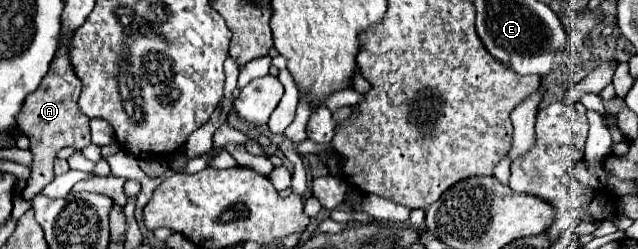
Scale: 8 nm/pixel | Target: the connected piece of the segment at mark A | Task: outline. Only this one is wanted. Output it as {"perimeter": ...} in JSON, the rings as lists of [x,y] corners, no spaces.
{"perimeter":[[[62,47],[56,53],[56,59],[50,65],[50,71],[44,75],[38,91],[34,91],[30,97],[26,97],[26,103],[18,115],[18,127],[30,139],[30,151],[34,153],[32,173],[22,191],[24,201],[34,199],[54,179],[52,163],[54,163],[58,149],[62,149],[62,147],[84,149],[86,145],[90,145],[88,117],[82,115],[82,111],[78,107],[78,95],[80,95],[82,83],[74,75],[68,51],[70,51],[70,47]]]}

